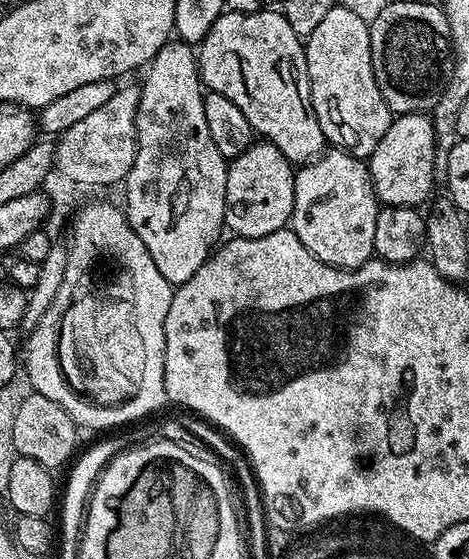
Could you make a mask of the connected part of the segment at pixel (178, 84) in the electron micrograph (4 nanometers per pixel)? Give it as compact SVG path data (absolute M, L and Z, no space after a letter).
M167 42L152 57L145 72L146 77L140 80L140 102L136 110L136 138L138 139L136 158L132 162L132 166L128 170L124 181L124 187L126 187L124 211L132 230L140 236L140 240L144 242L148 254L152 256L156 269L160 270L171 286L177 286L188 282L188 278L192 278L192 274L196 274L196 270L200 270L200 266L204 266L204 262L210 257L211 252L214 251L219 243L218 235L224 232L226 222L226 183L228 182L226 169L228 161L222 157L220 150L216 150L216 142L212 142L212 134L208 134L208 121L204 119L204 85L198 75L198 58L195 49L185 42Z

